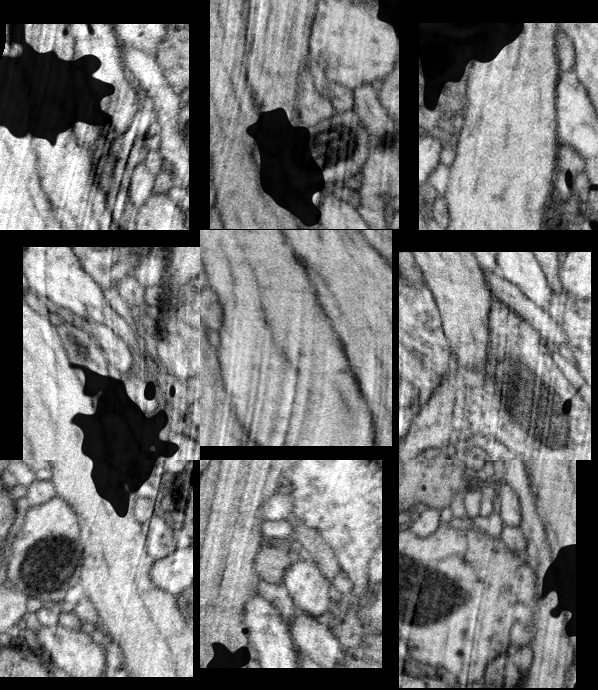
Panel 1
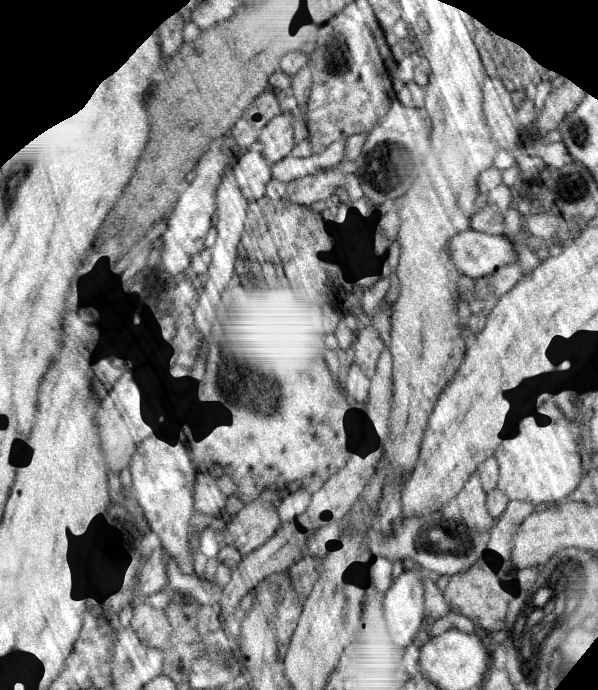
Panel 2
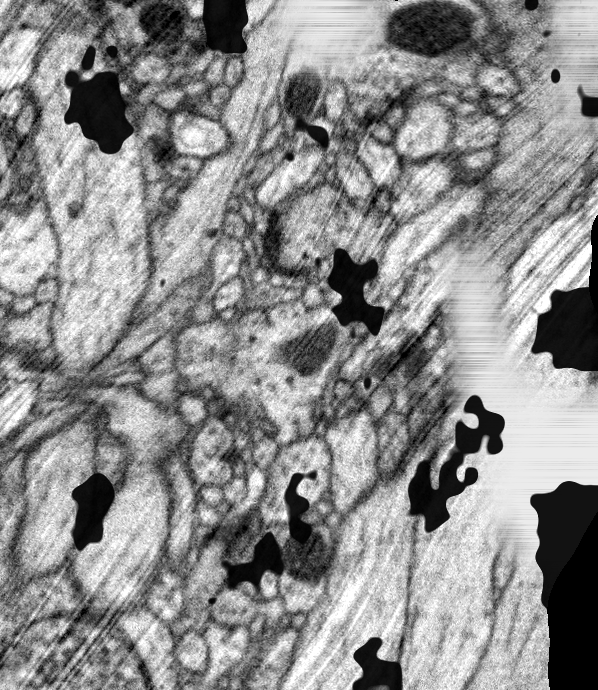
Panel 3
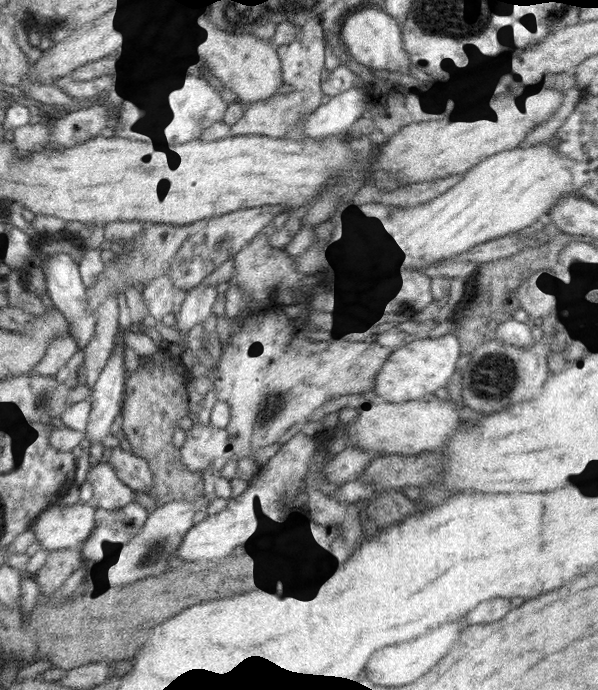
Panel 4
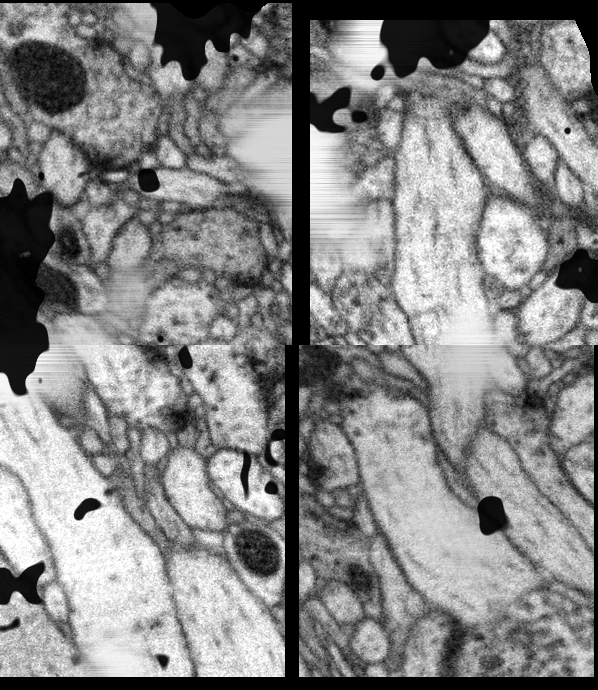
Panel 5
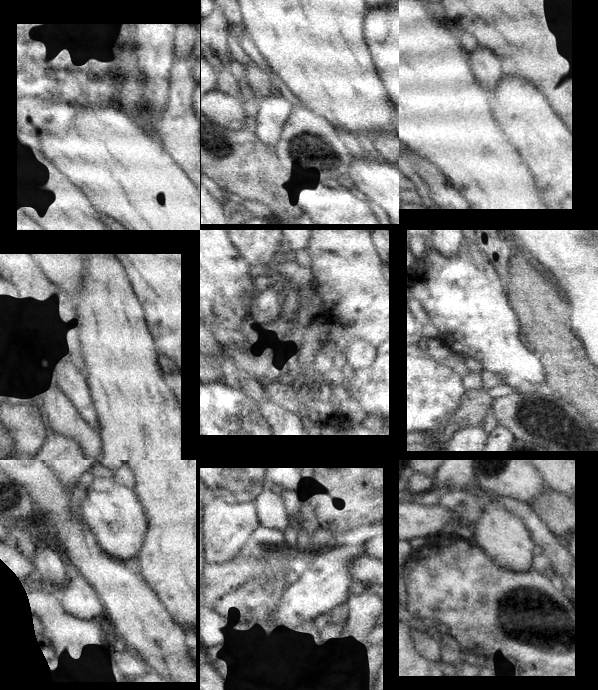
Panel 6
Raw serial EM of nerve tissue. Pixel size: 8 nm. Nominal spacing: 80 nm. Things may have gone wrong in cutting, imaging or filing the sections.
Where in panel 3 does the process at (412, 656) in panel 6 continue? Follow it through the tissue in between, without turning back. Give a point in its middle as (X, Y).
(304, 84)

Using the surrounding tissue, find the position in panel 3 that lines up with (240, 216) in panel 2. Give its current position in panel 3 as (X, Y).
(389, 249)

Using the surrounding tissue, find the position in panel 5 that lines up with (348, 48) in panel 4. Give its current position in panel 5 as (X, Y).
(573, 376)

